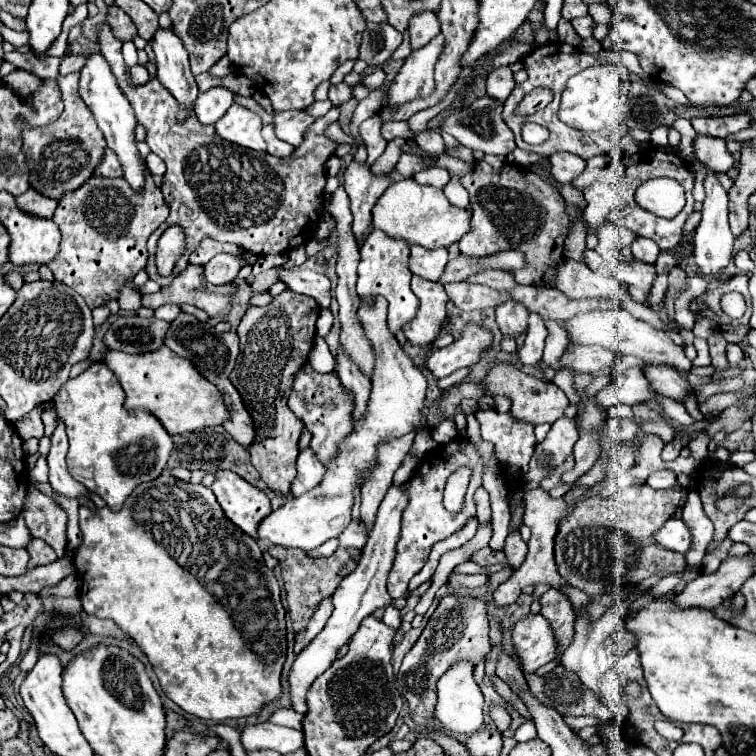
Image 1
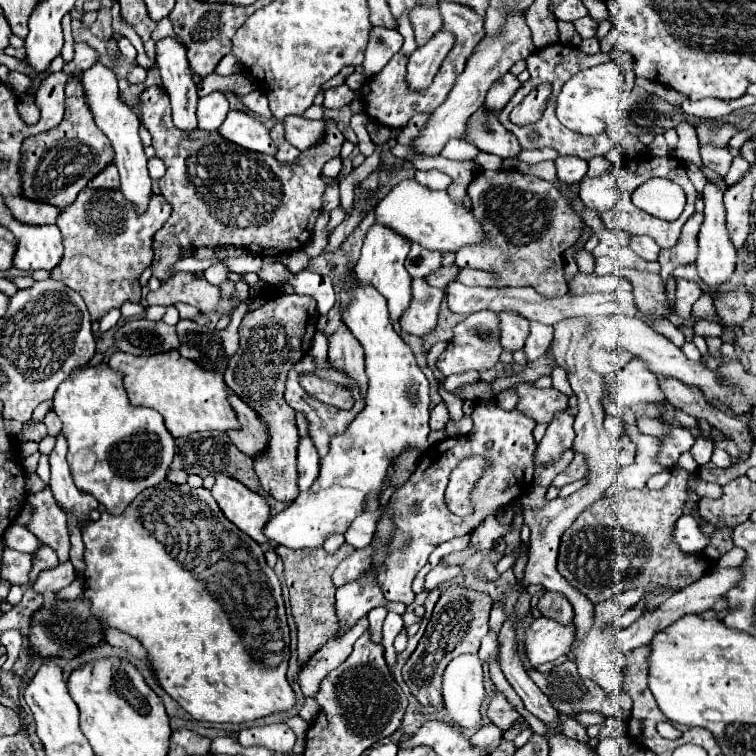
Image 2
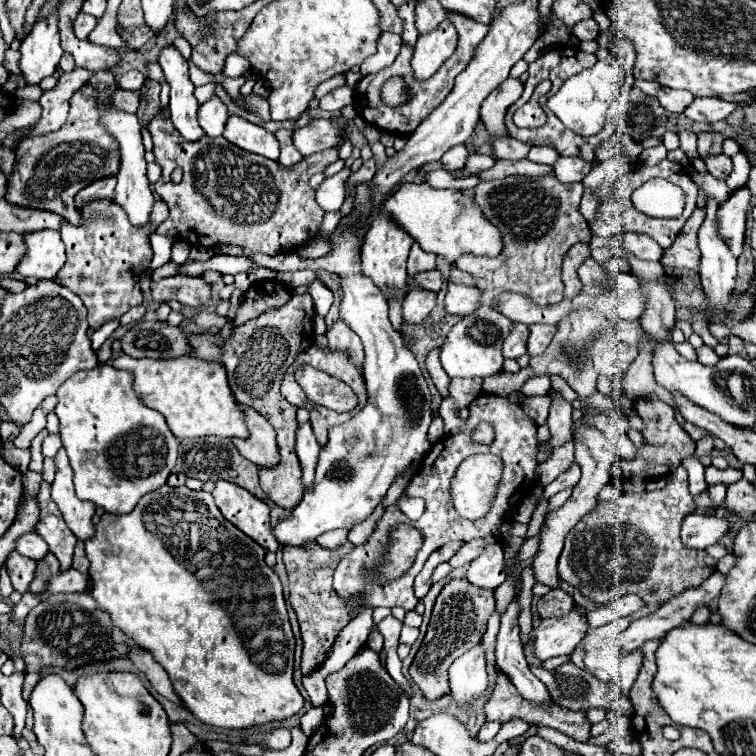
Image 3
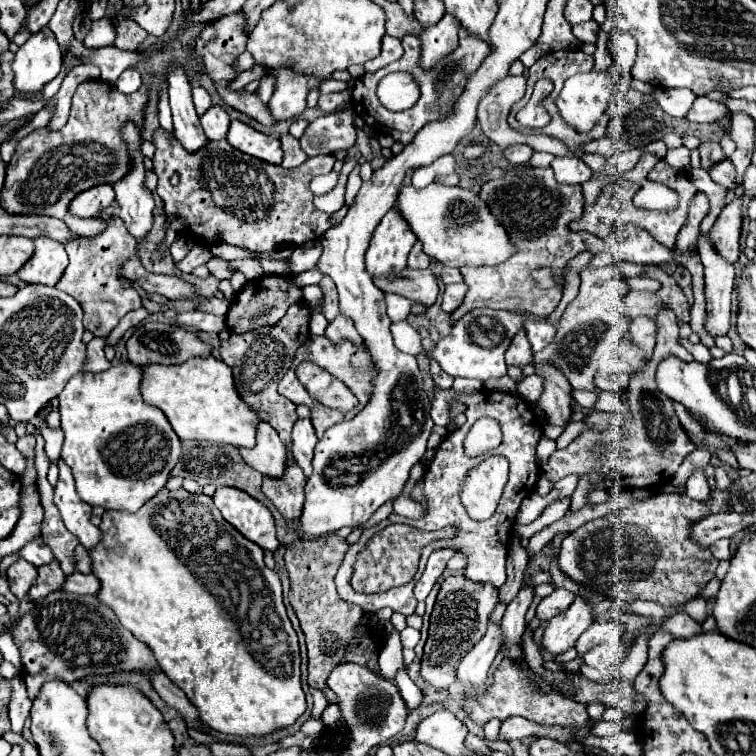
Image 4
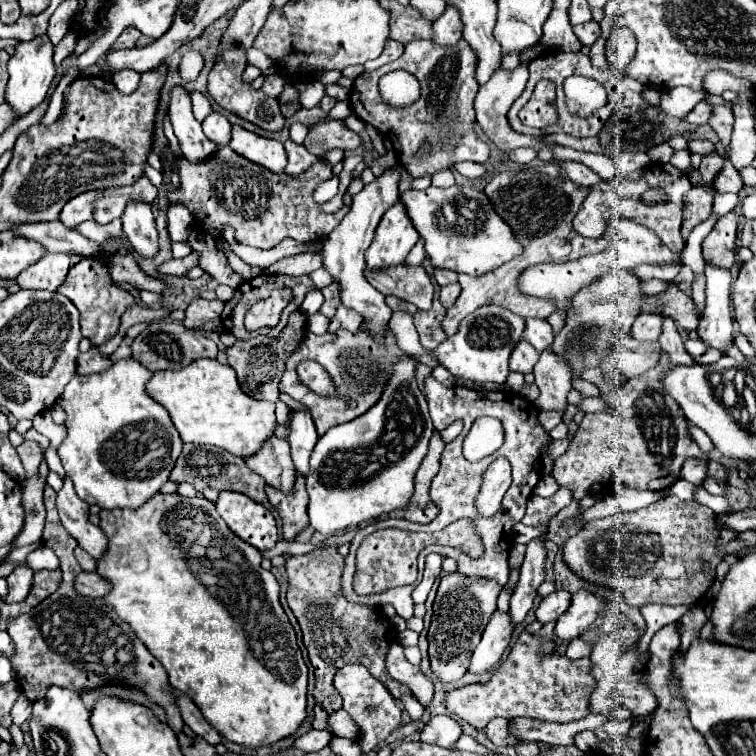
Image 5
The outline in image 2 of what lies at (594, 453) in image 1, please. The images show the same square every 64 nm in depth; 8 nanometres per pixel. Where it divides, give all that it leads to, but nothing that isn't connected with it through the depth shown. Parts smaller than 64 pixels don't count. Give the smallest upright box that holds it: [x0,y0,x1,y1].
[552,454,586,488]

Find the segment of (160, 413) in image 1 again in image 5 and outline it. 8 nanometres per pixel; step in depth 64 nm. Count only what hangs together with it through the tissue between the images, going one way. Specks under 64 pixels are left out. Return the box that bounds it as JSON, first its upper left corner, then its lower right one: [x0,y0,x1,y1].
[148,358,278,458]

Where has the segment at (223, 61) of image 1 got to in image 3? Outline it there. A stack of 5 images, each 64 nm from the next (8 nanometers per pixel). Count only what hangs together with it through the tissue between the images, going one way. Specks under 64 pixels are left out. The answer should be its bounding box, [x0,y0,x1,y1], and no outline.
[224,54,250,76]

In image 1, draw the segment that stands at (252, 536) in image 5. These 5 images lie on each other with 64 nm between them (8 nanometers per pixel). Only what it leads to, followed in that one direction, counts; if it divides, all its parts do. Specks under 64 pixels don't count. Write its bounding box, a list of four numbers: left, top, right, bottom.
[212,470,272,536]

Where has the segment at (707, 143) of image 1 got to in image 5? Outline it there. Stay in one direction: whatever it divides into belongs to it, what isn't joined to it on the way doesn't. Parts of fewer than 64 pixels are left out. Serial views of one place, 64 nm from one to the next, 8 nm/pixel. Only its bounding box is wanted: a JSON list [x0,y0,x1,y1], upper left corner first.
[714,162,744,194]

